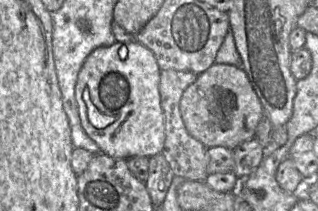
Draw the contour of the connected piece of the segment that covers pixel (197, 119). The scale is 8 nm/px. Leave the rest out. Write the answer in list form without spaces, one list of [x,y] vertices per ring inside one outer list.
[[[214,63],[198,75],[186,88],[180,101],[181,117],[189,134],[206,148],[217,146],[234,150],[240,144],[256,136],[257,126],[264,115],[263,106],[241,66]]]

